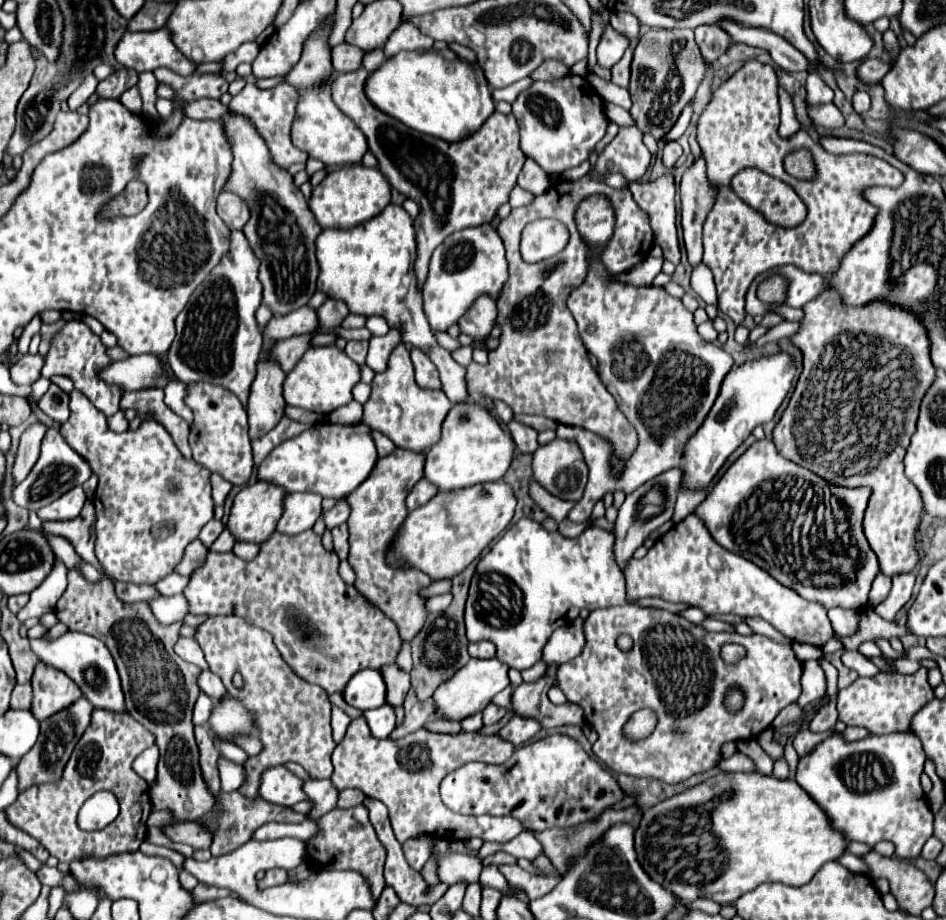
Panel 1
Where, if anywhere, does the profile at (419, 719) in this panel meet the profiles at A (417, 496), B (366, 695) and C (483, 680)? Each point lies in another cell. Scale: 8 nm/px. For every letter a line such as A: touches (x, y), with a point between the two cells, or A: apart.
A: apart
B: apart
C: touches (435, 706)

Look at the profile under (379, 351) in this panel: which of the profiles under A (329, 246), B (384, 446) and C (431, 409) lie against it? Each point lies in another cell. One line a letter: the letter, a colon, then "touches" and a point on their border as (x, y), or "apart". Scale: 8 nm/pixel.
A: touches (396, 331)
B: apart
C: touches (387, 360)

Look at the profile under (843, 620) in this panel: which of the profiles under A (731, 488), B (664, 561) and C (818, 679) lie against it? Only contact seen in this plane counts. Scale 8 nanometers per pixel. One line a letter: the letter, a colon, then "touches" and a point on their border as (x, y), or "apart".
A: touches (844, 608)
B: touches (830, 622)
C: apart

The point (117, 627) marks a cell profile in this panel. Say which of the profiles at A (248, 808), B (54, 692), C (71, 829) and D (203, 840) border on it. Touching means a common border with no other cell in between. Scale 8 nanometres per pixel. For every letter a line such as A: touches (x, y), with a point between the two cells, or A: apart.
A: touches (208, 809)
B: apart
C: touches (142, 725)
D: touches (186, 821)

